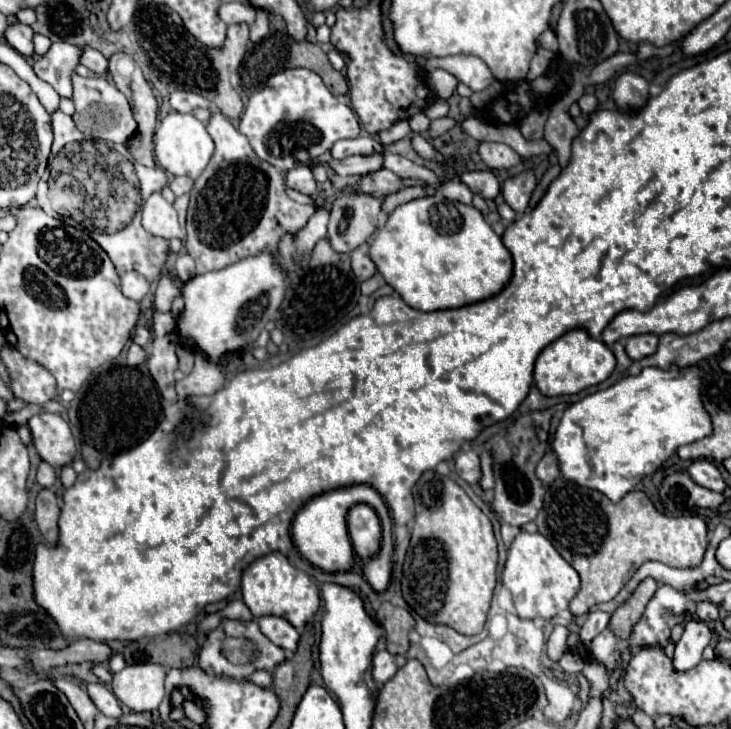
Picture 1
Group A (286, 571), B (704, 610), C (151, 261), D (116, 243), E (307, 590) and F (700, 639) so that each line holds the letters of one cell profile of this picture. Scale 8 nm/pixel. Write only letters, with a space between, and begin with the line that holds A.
A E
B
C D
F

